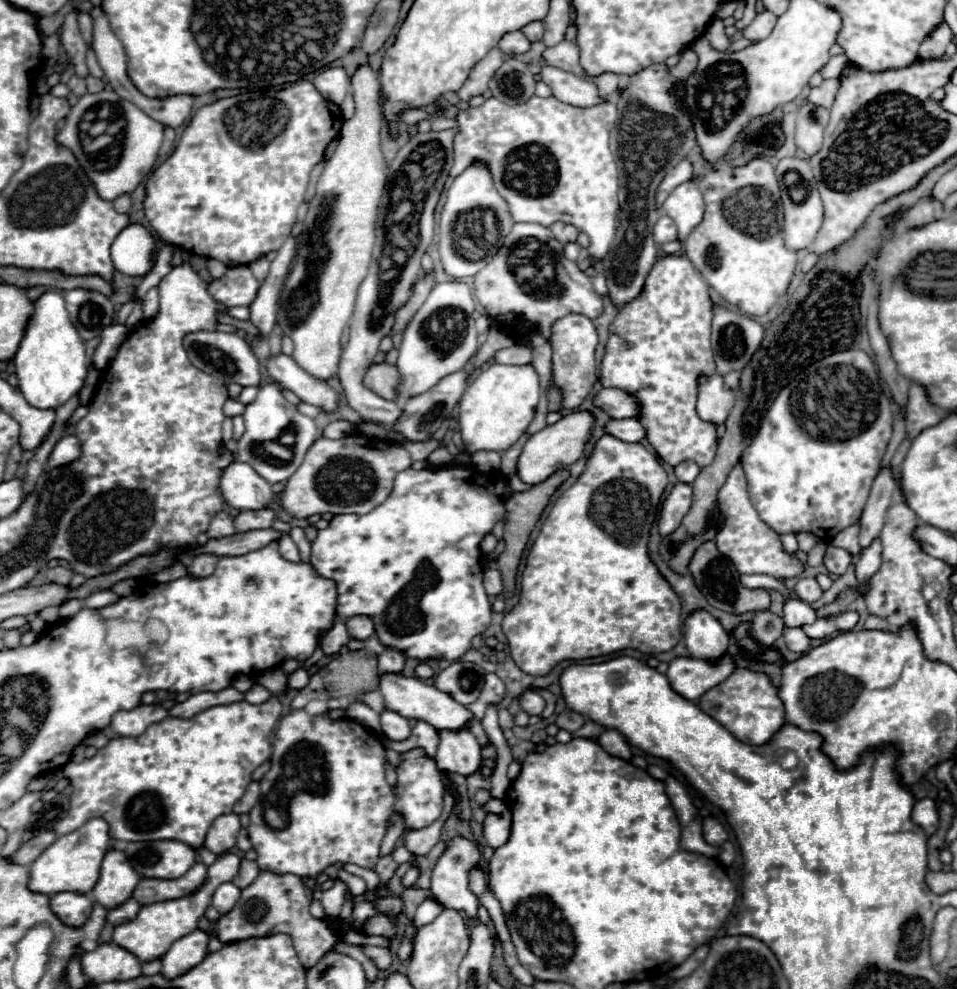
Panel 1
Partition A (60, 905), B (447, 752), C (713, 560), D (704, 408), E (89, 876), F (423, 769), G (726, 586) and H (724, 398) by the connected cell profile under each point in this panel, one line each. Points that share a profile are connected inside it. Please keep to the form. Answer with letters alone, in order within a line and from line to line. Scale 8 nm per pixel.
A
B
C G
D H
E
F

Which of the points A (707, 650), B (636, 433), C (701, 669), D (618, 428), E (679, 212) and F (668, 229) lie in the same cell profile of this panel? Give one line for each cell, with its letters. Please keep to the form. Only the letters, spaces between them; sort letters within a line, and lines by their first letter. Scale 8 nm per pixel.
A
B D
C
E
F

